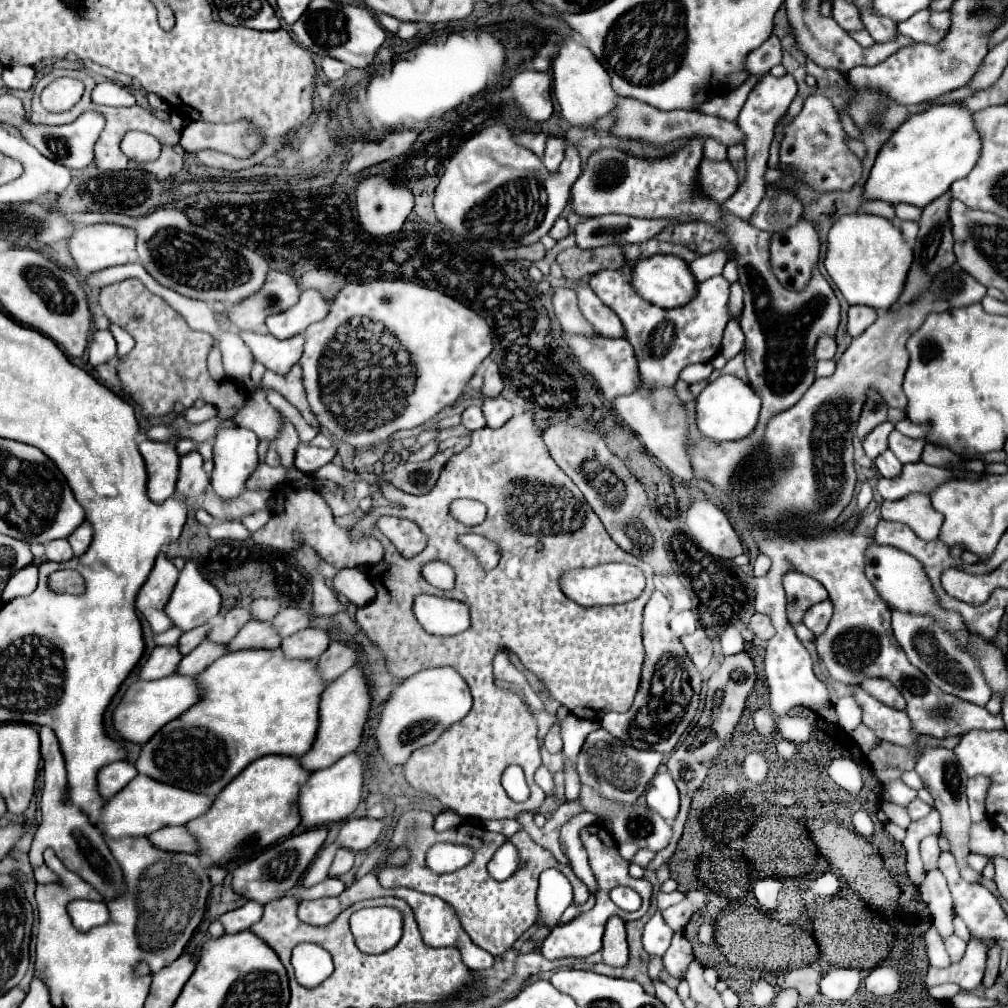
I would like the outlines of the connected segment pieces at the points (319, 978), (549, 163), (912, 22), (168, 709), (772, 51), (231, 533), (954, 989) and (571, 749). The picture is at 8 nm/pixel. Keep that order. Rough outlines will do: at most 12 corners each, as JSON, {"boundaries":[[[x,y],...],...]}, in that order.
{"boundaries":[[[318,945],[294,949],[298,983],[316,987],[332,975],[332,955]],[[548,137],[542,157],[548,171],[558,171],[570,141]],[[930,11],[898,23],[898,31],[914,41],[934,45],[946,31],[932,29]],[[196,677],[136,681],[114,711],[126,741],[148,743],[202,699]],[[778,37],[766,39],[746,59],[746,71],[764,75],[782,61]],[[218,521],[210,527],[212,539],[248,539],[240,521]],[[942,983],[930,989],[934,999],[952,999],[960,993],[956,983]],[[562,719],[564,757],[576,759],[586,735],[600,725],[578,719]]]}

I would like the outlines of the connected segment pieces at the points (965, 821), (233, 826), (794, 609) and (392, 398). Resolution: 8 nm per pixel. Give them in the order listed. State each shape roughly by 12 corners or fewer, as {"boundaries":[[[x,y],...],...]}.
{"boundaries":[[[924,749],[916,771],[942,815],[962,879],[968,867],[966,773],[950,749]],[[266,755],[186,825],[238,865],[300,825],[300,759]],[[784,575],[786,617],[792,627],[814,603],[828,599],[816,579]],[[350,283],[308,327],[308,403],[352,449],[454,405],[492,329]]]}

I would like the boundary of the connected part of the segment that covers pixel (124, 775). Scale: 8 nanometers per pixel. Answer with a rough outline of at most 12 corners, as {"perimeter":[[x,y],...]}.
{"perimeter":[[128,761],[106,765],[98,775],[102,797],[112,799],[138,771]]}

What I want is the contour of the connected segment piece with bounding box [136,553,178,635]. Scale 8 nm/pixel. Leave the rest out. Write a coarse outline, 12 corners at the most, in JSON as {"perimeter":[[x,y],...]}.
{"perimeter":[[160,553],[136,599],[156,635],[174,627],[164,607],[178,569]]}

